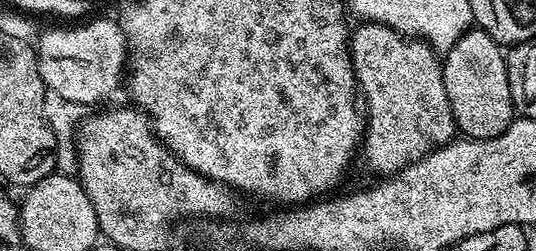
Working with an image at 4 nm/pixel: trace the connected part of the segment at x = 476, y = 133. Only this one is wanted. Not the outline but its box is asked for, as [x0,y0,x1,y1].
[441,27,515,139]

